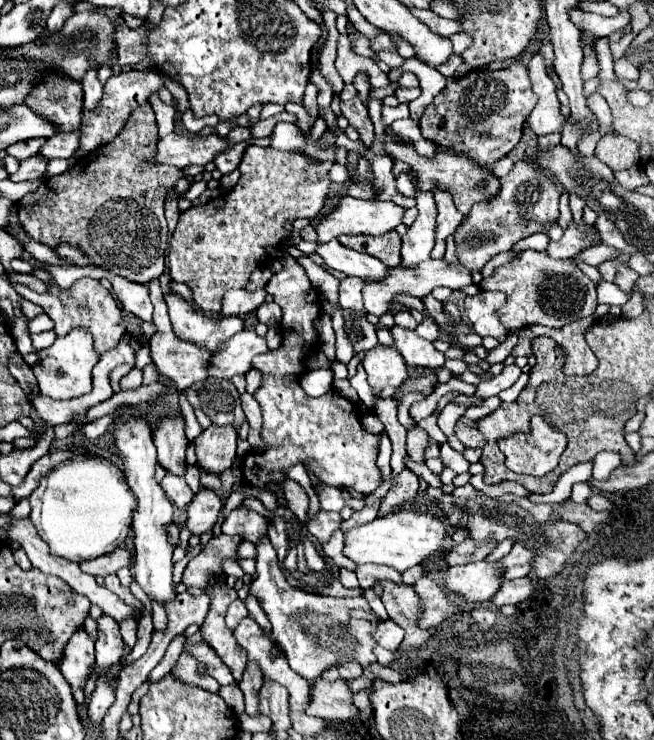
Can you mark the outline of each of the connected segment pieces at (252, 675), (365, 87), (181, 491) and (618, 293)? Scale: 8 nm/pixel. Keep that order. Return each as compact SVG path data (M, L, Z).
M248 662L244 674L242 674L242 682L240 682L240 690L244 692L246 698L246 712L252 716L258 716L256 708L258 708L258 688L263 684L260 666L256 666L256 662Z
M360 71L353 79L353 86L358 91L358 97L362 101L363 104L366 104L369 91L370 91L370 83L367 80L367 74L364 71Z
M166 474L160 482L164 494L170 498L170 502L176 506L176 508L186 508L192 498L194 498L194 492L190 490L190 486L186 484L184 476L176 476L176 474Z
M600 282L598 286L598 300L600 302L608 302L608 304L616 304L616 306L623 306L630 299L630 295L625 294L618 288L614 286L612 282Z

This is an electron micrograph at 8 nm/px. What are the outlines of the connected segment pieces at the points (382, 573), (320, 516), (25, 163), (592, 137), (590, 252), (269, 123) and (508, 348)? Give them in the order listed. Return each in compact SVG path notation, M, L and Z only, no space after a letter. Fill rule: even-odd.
M363 564L358 565L356 575L360 584L360 588L371 588L376 579L392 580L398 584L403 584L401 573L394 568L385 565Z
M320 509L315 518L308 518L308 531L318 538L318 542L326 542L334 530L338 530L342 524L338 512L324 512Z
M32 156L32 158L26 158L20 162L20 168L18 172L14 172L10 176L12 182L24 182L24 180L38 180L44 176L46 172L46 164L48 160L42 158L42 156Z
M599 131L591 133L586 138L580 140L577 143L577 148L581 153L587 153L589 156L593 156L595 152L596 145L602 135Z
M596 244L596 246L590 246L590 248L582 250L582 252L578 252L578 254L574 256L574 260L586 262L586 264L590 264L590 266L600 266L602 262L612 260L612 258L616 258L616 256L618 256L618 254L616 254L614 248L608 248L606 244Z
M282 112L282 114L276 114L266 120L258 121L251 129L251 136L254 138L263 138L264 136L270 135L275 124L281 120L294 122L294 116L292 116L292 114L288 114L288 112Z
M518 332L516 334L512 334L512 336L508 336L498 348L494 348L490 354L488 354L488 362L490 364L496 364L496 362L504 362L506 358L508 358L508 354L512 352L512 348L516 346L516 342L518 342Z

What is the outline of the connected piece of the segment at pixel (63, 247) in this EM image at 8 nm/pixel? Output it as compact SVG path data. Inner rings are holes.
M60 244L60 246L54 248L54 252L56 252L62 260L66 260L70 266L72 266L72 264L74 264L74 266L88 266L88 264L92 264L90 258L86 258L86 254L84 254L80 248L72 246L72 244Z

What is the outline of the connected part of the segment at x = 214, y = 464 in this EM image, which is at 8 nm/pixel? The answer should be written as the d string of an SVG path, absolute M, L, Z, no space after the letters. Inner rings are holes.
M210 426L196 440L198 464L208 472L224 472L236 458L238 430L236 426Z

